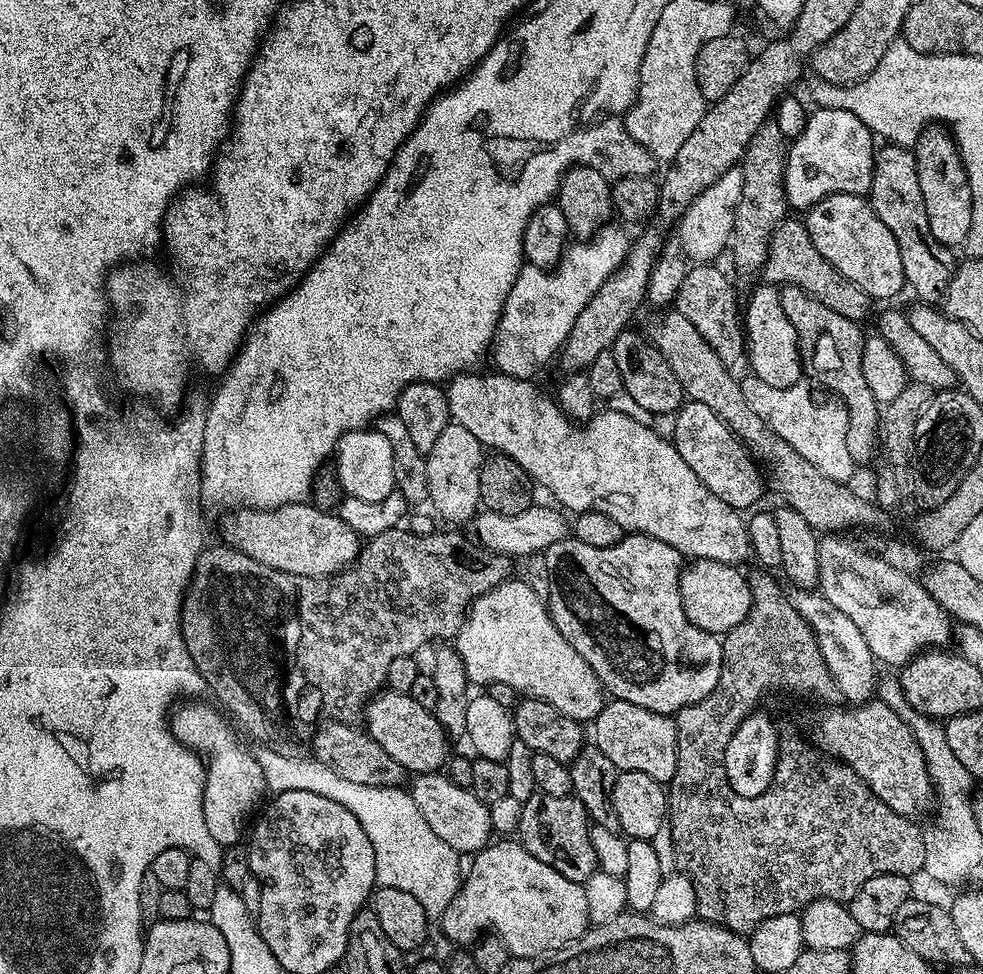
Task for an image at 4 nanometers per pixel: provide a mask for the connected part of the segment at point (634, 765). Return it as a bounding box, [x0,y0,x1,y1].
[594,698,678,786]

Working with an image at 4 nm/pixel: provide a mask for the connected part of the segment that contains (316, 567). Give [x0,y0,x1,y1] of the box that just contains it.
[223,502,361,576]

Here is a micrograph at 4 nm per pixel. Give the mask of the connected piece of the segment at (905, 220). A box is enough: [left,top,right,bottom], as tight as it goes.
[870,143,958,301]

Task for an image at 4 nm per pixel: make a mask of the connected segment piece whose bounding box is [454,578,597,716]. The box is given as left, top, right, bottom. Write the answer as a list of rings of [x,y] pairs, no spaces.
[[[524,578],[497,583],[470,605],[464,624],[454,637],[454,651],[460,655],[473,685],[505,684],[525,697],[545,700],[567,716],[578,712],[576,688],[597,683],[588,663],[554,626],[547,603],[534,594]]]

